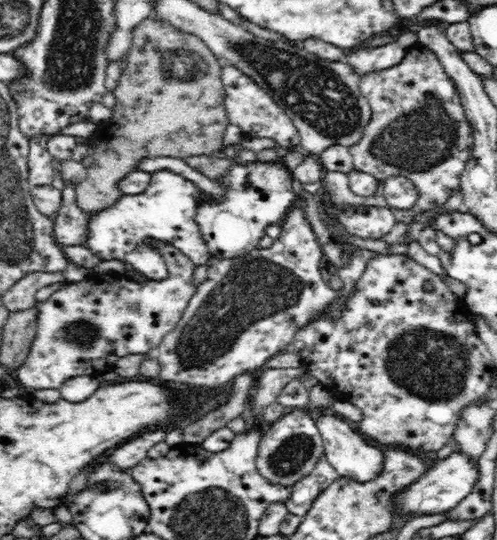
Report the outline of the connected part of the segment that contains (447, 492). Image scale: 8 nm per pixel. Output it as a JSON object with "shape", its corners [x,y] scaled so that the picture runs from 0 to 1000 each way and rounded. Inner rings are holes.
{"shape":[[[913,837],[901,848],[885,852],[867,869],[861,869],[837,893],[813,900],[789,915],[791,957],[827,959],[853,954],[881,952],[918,941],[954,904],[962,889],[964,869],[952,863],[946,848],[934,841]]]}

